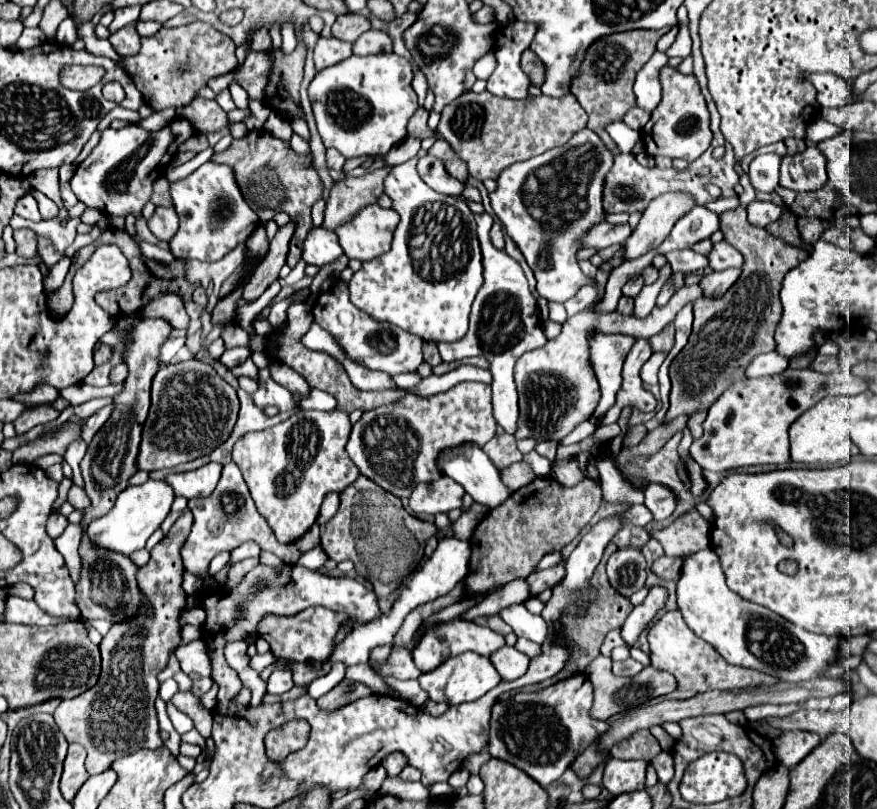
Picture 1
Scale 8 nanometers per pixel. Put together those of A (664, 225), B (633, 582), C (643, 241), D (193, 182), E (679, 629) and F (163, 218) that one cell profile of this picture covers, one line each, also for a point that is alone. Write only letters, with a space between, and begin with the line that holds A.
A C
B
D
E
F

